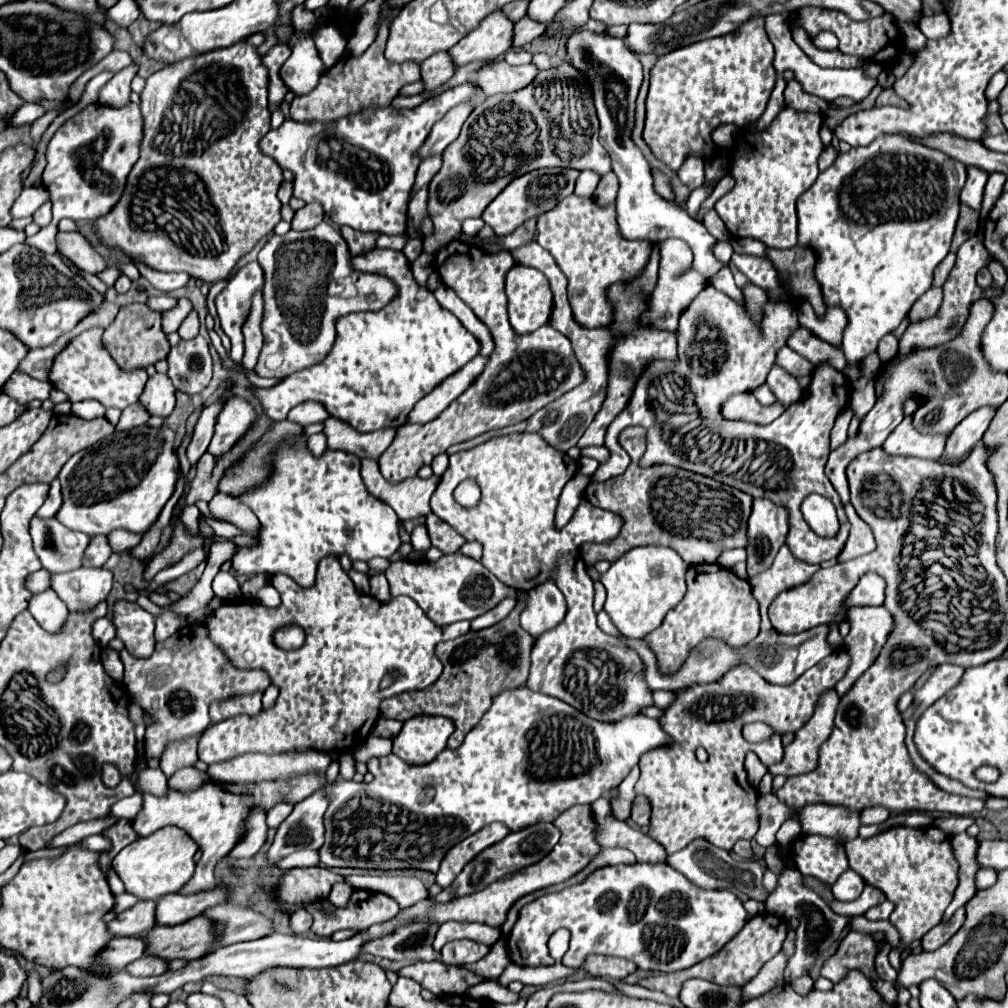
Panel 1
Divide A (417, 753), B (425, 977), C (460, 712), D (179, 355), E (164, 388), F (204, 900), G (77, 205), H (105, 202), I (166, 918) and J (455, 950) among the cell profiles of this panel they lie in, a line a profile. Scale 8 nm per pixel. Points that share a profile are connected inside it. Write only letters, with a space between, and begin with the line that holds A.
A
B
C
D
E
F I
G H
J

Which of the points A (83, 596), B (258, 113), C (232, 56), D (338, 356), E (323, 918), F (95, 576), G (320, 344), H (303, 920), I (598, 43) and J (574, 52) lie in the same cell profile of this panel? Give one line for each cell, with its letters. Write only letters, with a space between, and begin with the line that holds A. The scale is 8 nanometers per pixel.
A F
B C
D
E
G
H
I J

